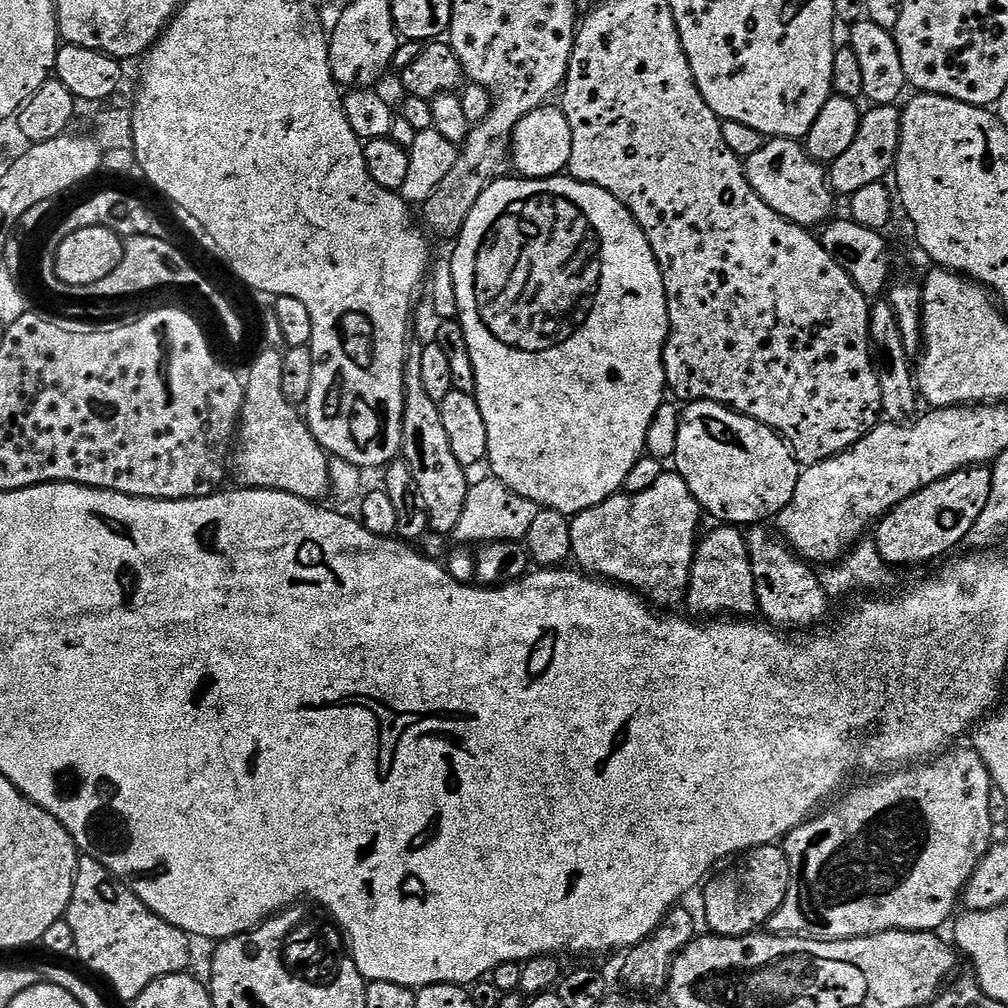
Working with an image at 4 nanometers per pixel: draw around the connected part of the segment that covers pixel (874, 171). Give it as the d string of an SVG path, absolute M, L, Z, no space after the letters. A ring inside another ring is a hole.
M877 104L869 107L861 115L858 134L854 134L854 142L830 165L832 191L844 198L851 198L862 186L879 184L884 175L891 173L896 166L896 155L900 145L901 109L896 104Z

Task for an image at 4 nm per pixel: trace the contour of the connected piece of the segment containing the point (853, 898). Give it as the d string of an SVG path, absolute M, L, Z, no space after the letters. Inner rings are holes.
M953 747L951 750L915 766L904 766L899 770L889 771L881 775L873 784L864 784L853 792L843 793L844 801L841 804L833 803L833 808L825 807L815 813L811 820L800 824L792 833L785 836L782 847L790 862L792 877L789 890L781 908L768 920L767 931L773 934L786 936L810 936L817 940L849 940L859 936L873 936L879 932L936 932L947 922L953 919L952 911L963 897L964 888L970 882L978 862L994 843L994 827L990 820L990 794L993 787L992 776L984 760L976 753L975 747Z

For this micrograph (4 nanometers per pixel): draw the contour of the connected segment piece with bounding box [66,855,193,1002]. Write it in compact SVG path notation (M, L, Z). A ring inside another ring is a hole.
M81 855L76 861L74 890L66 919L70 922L70 930L74 930L75 955L80 956L81 962L90 971L105 976L109 986L128 1002L135 1002L142 994L142 990L146 990L146 986L150 986L150 982L175 972L184 972L187 964L192 960L193 941L188 933L151 912L128 889L126 884L122 883L114 874L110 874L110 870L106 870L106 866L99 864L93 856Z

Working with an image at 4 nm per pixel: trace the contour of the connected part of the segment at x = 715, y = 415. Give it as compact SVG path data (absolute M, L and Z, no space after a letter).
M693 400L680 413L674 470L684 479L686 486L690 486L690 494L700 503L701 509L716 519L713 521L728 526L755 526L768 522L771 516L772 519L779 517L790 498L794 498L794 486L802 468L797 464L788 441L772 428L724 404Z

